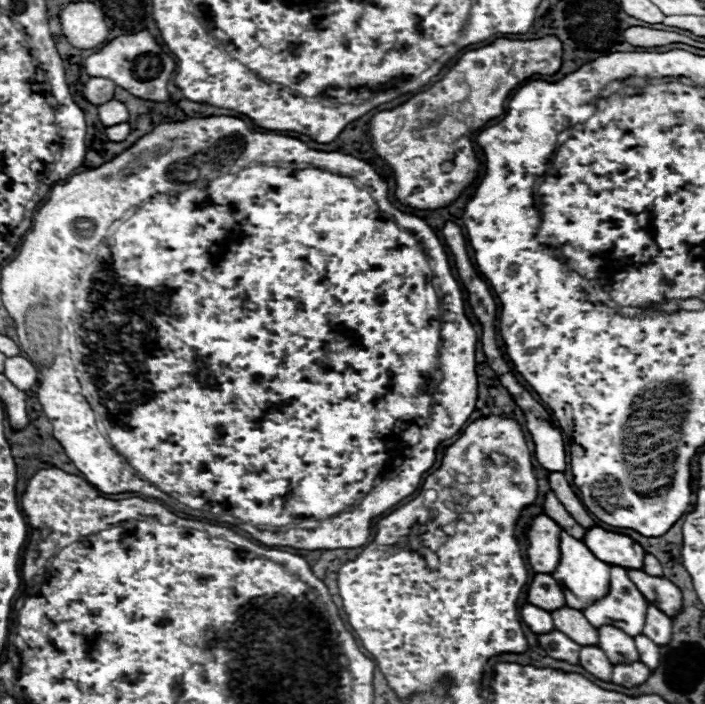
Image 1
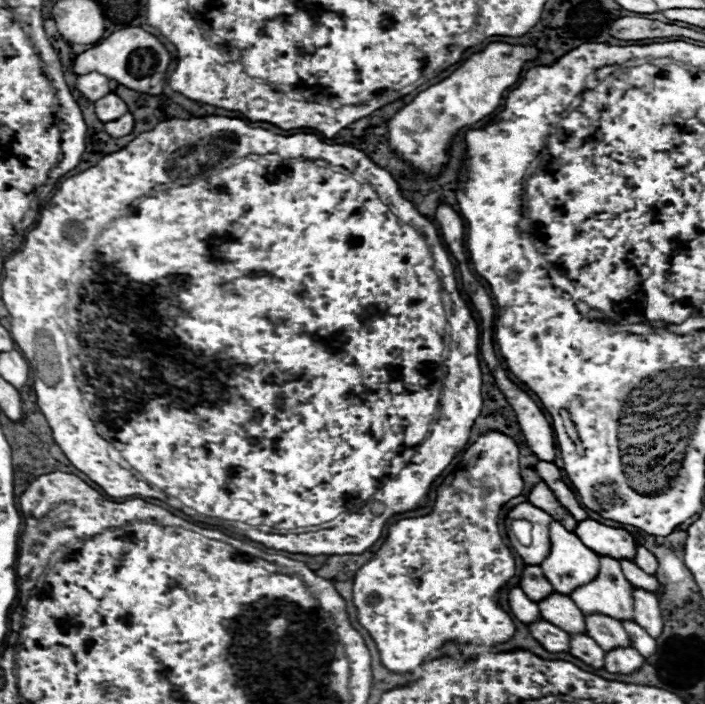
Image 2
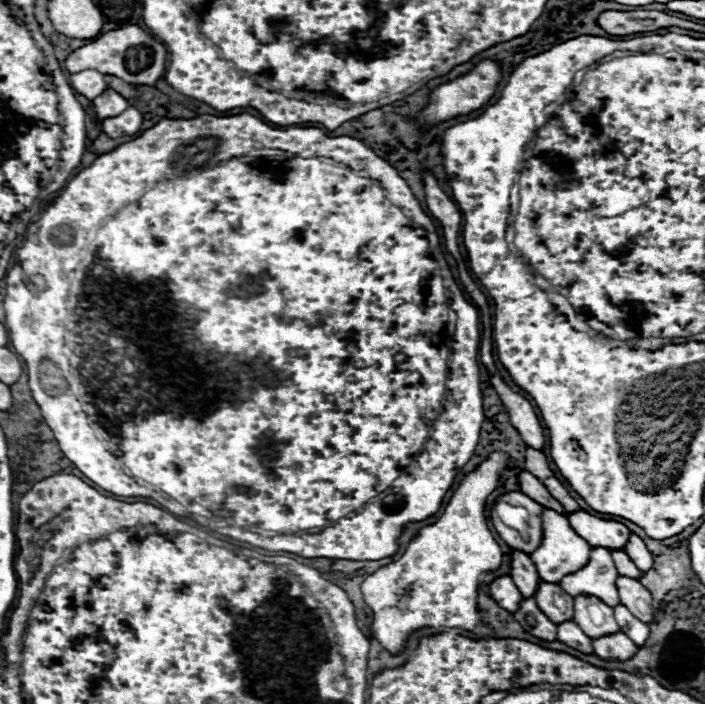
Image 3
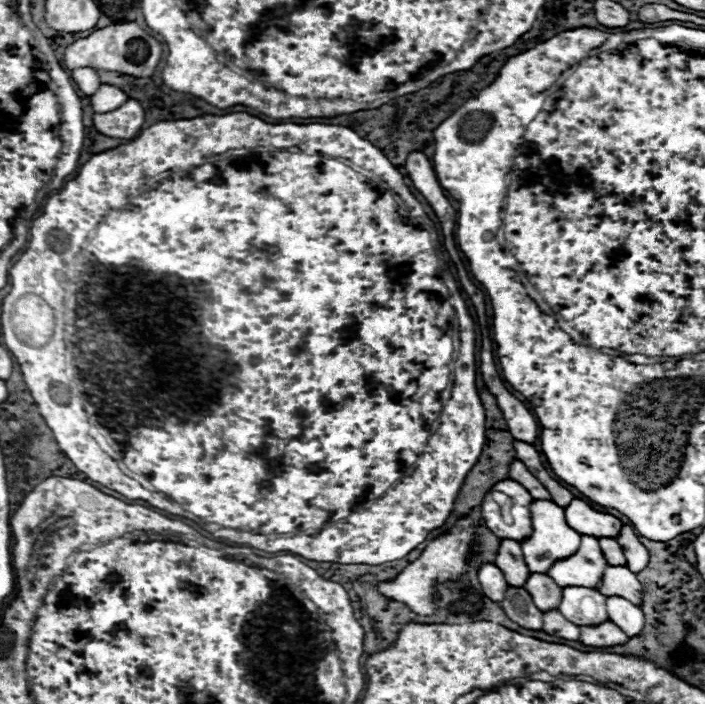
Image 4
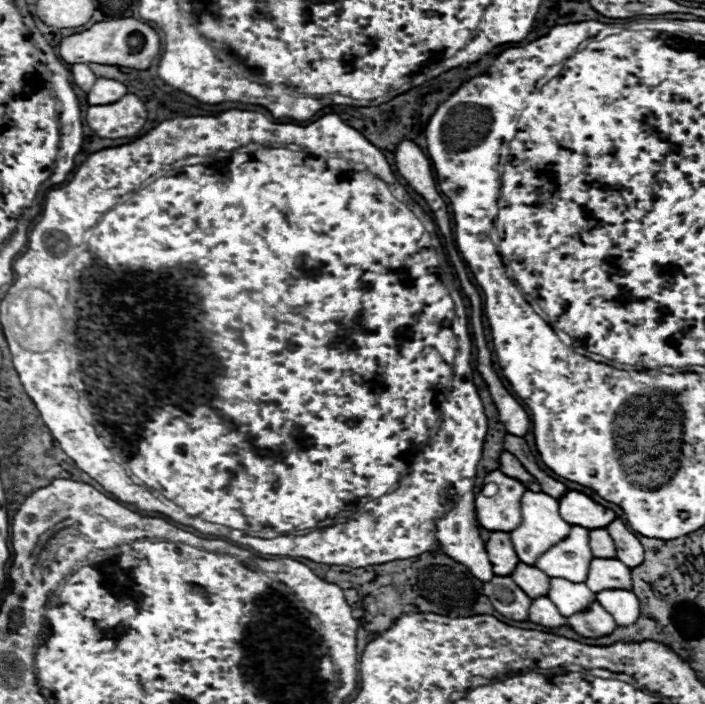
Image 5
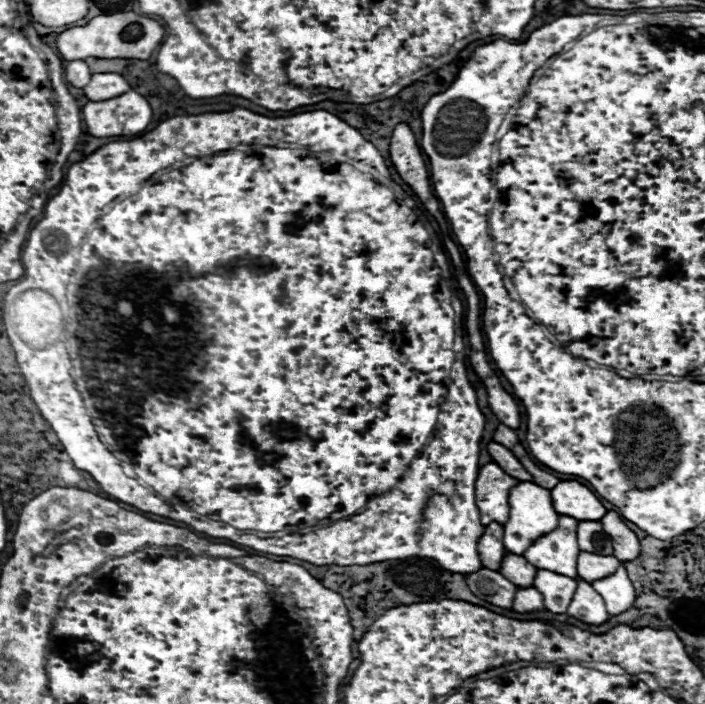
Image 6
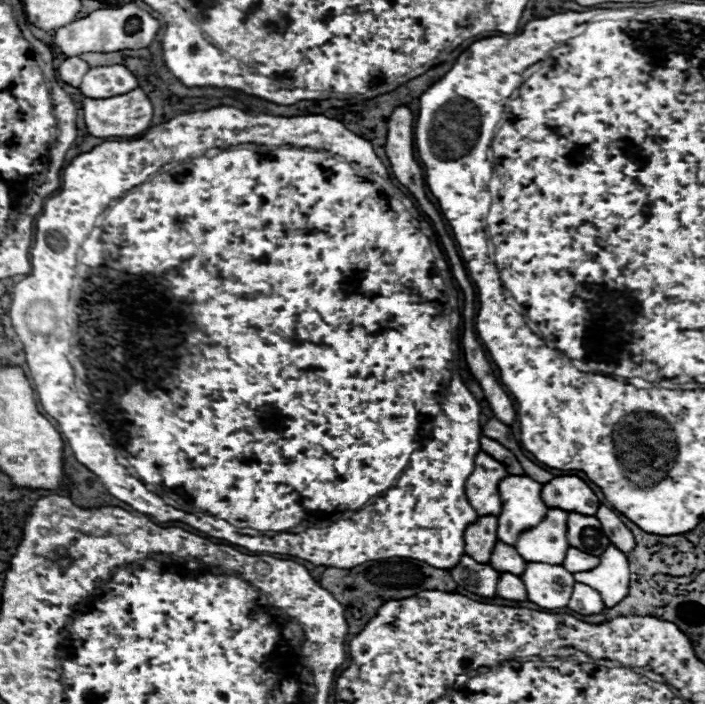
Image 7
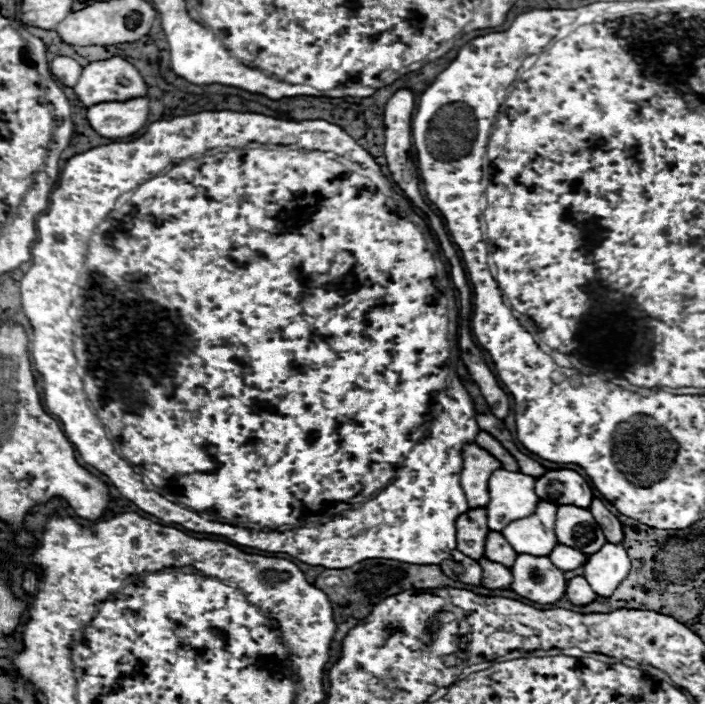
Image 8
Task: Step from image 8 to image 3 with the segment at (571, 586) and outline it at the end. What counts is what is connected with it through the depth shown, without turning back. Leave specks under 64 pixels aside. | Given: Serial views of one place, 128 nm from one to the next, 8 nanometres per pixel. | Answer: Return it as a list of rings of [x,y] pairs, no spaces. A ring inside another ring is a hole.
[[[622,632],[592,640],[592,646],[596,646],[596,654],[602,660],[620,660],[620,662],[626,662],[638,650],[638,646]]]

